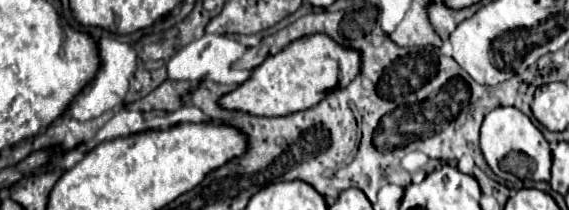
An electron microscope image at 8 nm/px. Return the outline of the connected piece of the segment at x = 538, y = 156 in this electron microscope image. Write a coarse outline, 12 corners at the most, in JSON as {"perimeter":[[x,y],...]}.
{"perimeter":[[517,108],[483,120],[489,168],[517,188],[551,178],[551,148]]}

